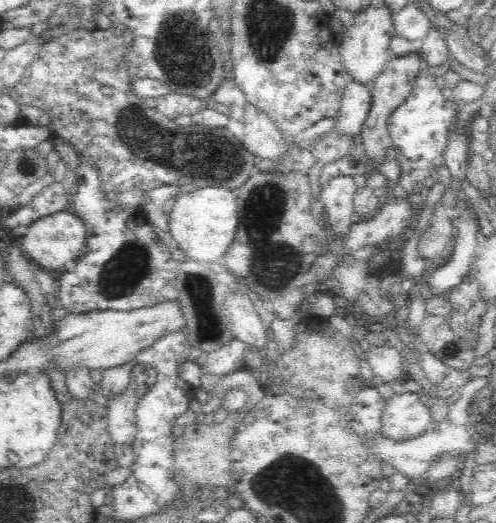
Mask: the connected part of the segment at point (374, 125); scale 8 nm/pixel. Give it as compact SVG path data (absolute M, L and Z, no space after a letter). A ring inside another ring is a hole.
M417 51L403 57L393 57L370 84L370 108L361 128L360 140L373 166L379 166L391 155L392 139L387 132L387 121L394 109L398 108L410 94L412 82L418 76L421 63Z

